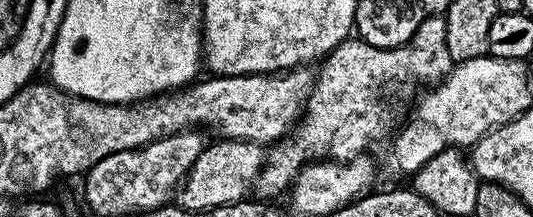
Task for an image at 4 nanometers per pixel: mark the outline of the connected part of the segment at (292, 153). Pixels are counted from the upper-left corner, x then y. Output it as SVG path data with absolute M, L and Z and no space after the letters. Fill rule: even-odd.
M440 16L427 18L406 45L396 46L393 50L372 46L356 36L345 38L319 63L320 74L318 70L314 89L294 130L296 143L273 154L271 151L270 161L256 177L255 193L260 193L257 195L264 200L275 199L272 197L283 190L285 193L301 165L315 159L319 150L328 150L327 157L332 160L363 155L368 142L374 141L392 118L388 111L392 86L400 90L403 86L416 86L419 82L443 82L453 65L450 48L446 48L446 24Z

